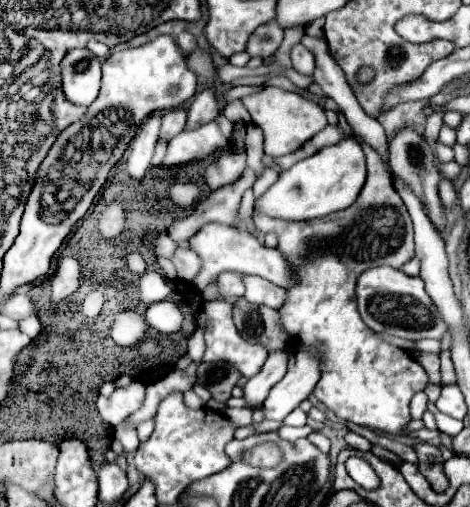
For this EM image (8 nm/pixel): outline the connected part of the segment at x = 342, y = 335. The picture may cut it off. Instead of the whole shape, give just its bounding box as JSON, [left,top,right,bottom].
[250,142,428,436]

